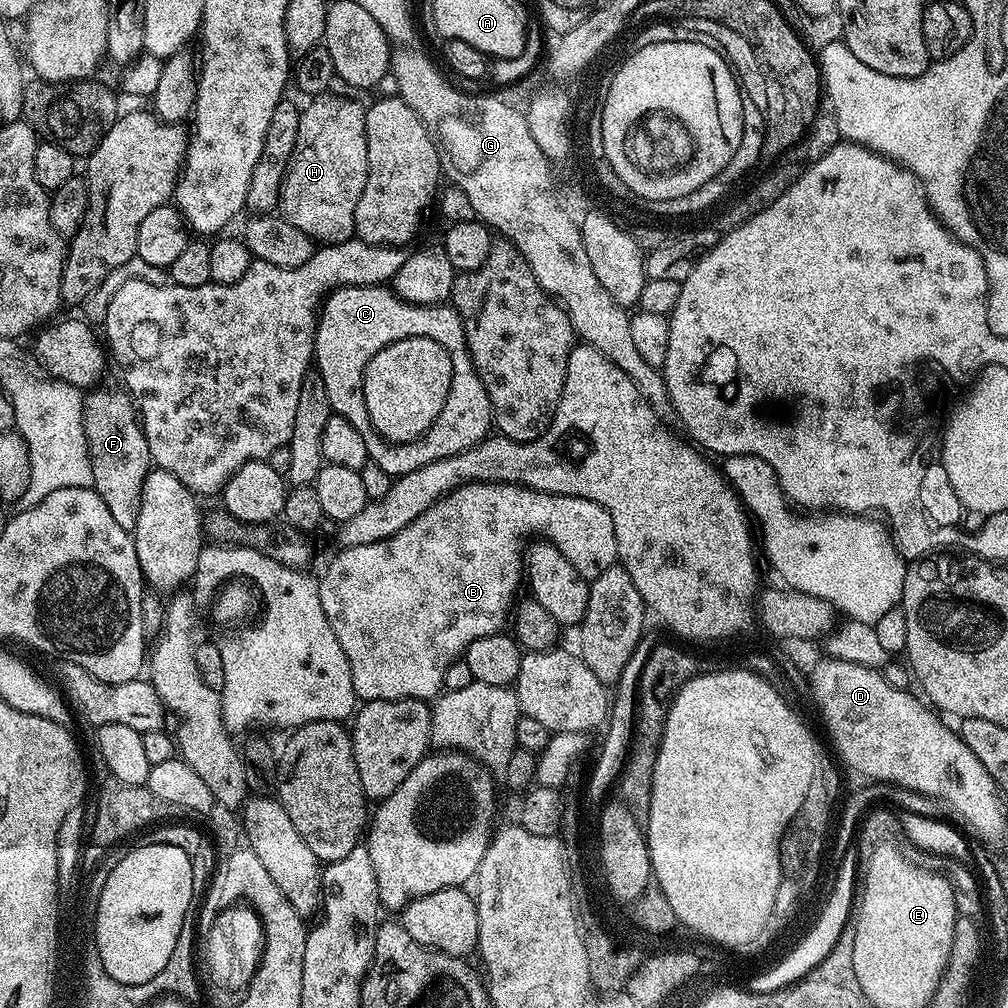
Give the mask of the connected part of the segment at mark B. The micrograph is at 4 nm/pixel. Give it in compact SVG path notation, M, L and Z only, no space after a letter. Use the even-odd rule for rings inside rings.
M464 482L464 483L462 483L462 484L461 484L461 485L460 485L460 487L458 487L458 488L453 488L453 489L452 489L452 490L451 490L451 491L450 491L450 492L448 492L448 494L447 494L447 495L444 495L444 496L442 496L442 497L440 497L440 499L439 499L439 500L435 500L435 502L433 502L433 503L432 503L432 505L431 505L431 506L429 506L429 507L428 507L428 508L427 508L427 509L426 509L426 510L425 510L425 512L423 512L423 513L422 513L422 514L418 514L418 518L414 518L414 522L410 522L410 524L409 524L409 525L408 525L408 526L406 526L406 527L405 527L405 528L403 528L403 529L402 529L402 530L398 530L398 534L394 534L394 535L393 535L393 536L392 536L392 537L391 537L391 538L390 538L390 539L389 539L389 540L383 540L383 541L382 541L382 542L370 542L370 546L354 546L354 547L353 547L353 548L340 548L340 549L339 549L339 551L337 551L337 553L338 553L338 554L337 554L337 556L336 556L336 557L334 557L334 558L333 558L333 560L332 560L332 561L330 561L330 562L329 562L329 564L328 564L328 569L326 569L326 570L325 570L325 572L324 572L324 577L322 577L322 578L321 578L321 577L319 577L319 580L318 580L318 583L319 583L319 585L320 585L320 597L321 597L321 598L322 598L322 610L326 610L326 618L327 618L327 619L328 619L328 621L329 621L329 622L330 622L330 630L334 630L334 638L338 638L338 646L342 646L342 654L346 654L346 662L350 662L350 678L354 678L354 690L355 690L355 691L356 691L356 694L357 694L357 697L359 697L359 699L360 699L360 700L361 700L361 701L364 701L364 702L367 702L367 701L369 701L369 700L422 700L422 701L425 701L425 702L428 702L428 701L431 701L431 700L432 700L432 699L433 699L433 698L435 698L435 697L437 697L437 696L439 696L439 695L441 695L441 692L442 692L442 689L443 689L443 688L444 688L444 679L445 679L445 678L446 678L446 670L447 670L447 669L448 669L448 668L449 668L449 667L450 667L450 666L451 666L451 665L452 665L452 663L453 663L453 662L454 662L454 661L455 661L455 660L458 660L458 659L461 659L461 657L463 657L463 655L464 655L464 651L466 651L466 650L467 650L467 648L468 648L468 647L469 647L469 646L470 646L470 642L478 642L478 638L482 638L482 637L483 637L483 636L494 636L494 635L497 635L497 634L500 634L500 633L503 633L503 632L504 632L504 631L505 631L505 628L504 628L504 623L506 623L506 622L507 622L507 620L508 620L508 623L509 623L509 620L510 620L510 613L511 613L511 612L512 612L512 611L513 611L513 608L514 608L514 605L515 605L515 604L516 604L516 603L517 603L517 600L518 600L518 595L517 595L517 596L516 596L516 591L518 591L518 590L519 590L519 588L520 588L520 584L521 584L521 588L522 588L522 577L523 577L523 576L524 576L524 575L525 575L525 572L526 572L526 543L525 543L525 544L524 544L524 536L528 536L528 535L532 535L532 536L536 536L536 537L532 537L532 538L543 538L543 539L544 539L544 540L545 540L545 541L547 541L547 543L549 543L549 544L552 544L552 545L554 545L554 546L555 546L555 547L556 547L556 549L557 549L557 550L558 550L558 551L559 551L559 552L560 552L560 553L561 553L561 554L562 554L562 555L563 555L563 556L564 556L564 557L565 557L565 558L566 558L566 559L568 559L568 561L570 561L570 562L571 562L571 563L572 563L572 565L573 565L573 566L574 566L574 570L578 570L578 571L579 571L579 572L580 572L580 573L582 573L582 575L584 575L584 578L585 578L585 580L587 580L587 581L589 581L589 582L591 582L591 581L592 581L592 580L594 580L594 579L596 579L596 578L598 578L598 576L599 576L599 575L600 575L600 574L602 574L602 572L603 572L603 571L604 571L604 570L609 570L609 568L610 568L610 567L612 567L612 566L613 566L613 565L615 565L615 564L616 564L616 563L617 563L617 560L618 560L618 557L617 557L617 554L616 554L616 551L617 551L617 550L618 550L618 542L617 542L617 541L616 541L616 539L615 539L615 538L614 538L614 522L613 522L613 521L612 521L612 519L611 519L611 518L610 518L610 514L609 514L609 513L608 513L608 512L607 512L607 510L605 510L605 508L603 508L603 507L602 507L602 506L598 506L598 502L590 502L590 501L589 501L589 500L587 500L587 499L586 499L586 498L578 498L578 497L577 497L577 496L559 496L559 495L558 495L558 493L557 493L557 492L539 492L539 491L538 491L538 490L536 490L536 489L534 489L534 488L526 488L526 487L523 487L523 486L521 486L521 485L518 485L518 484L507 484L507 483L505 483L505 482Z

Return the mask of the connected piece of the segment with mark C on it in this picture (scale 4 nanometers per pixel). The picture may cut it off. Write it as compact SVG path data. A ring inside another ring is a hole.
M388 286L338 288L328 293L318 313L314 366L322 382L326 382L326 398L330 398L333 413L346 418L346 422L350 422L350 426L362 434L362 442L366 442L366 450L371 454L370 459L393 478L404 476L410 470L418 470L418 466L426 466L445 455L448 435L460 435L461 445L468 446L474 438L483 437L489 431L488 395L468 357L464 323L451 306L410 304L401 300ZM402 338L434 338L438 346L448 351L452 363L452 389L446 406L442 406L442 414L419 440L403 445L402 450L396 446L384 446L381 452L376 452L376 428L370 422L364 401L364 371L378 350Z

